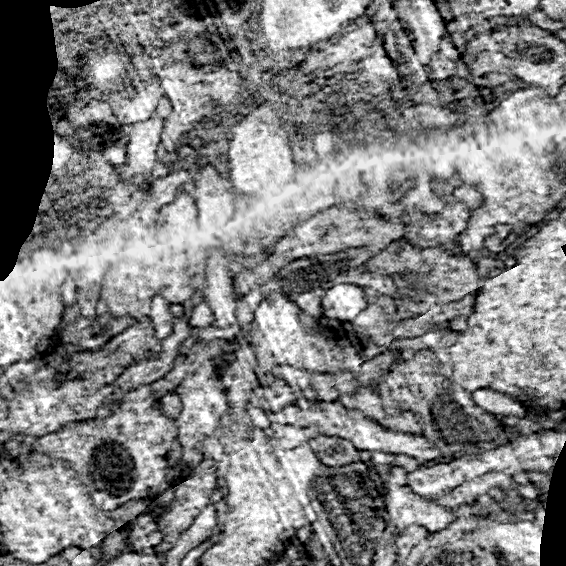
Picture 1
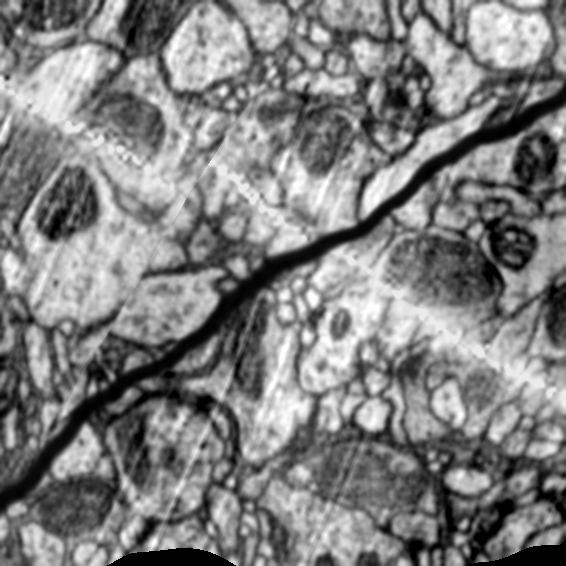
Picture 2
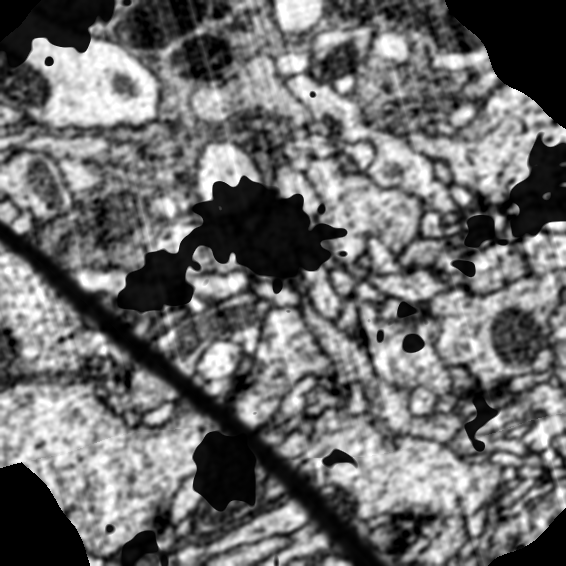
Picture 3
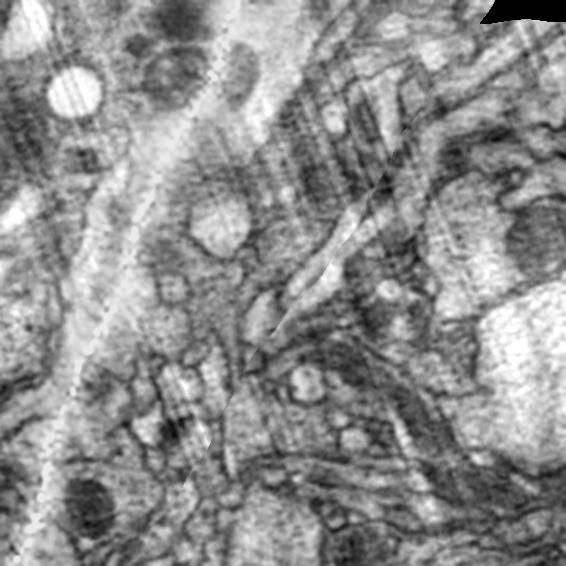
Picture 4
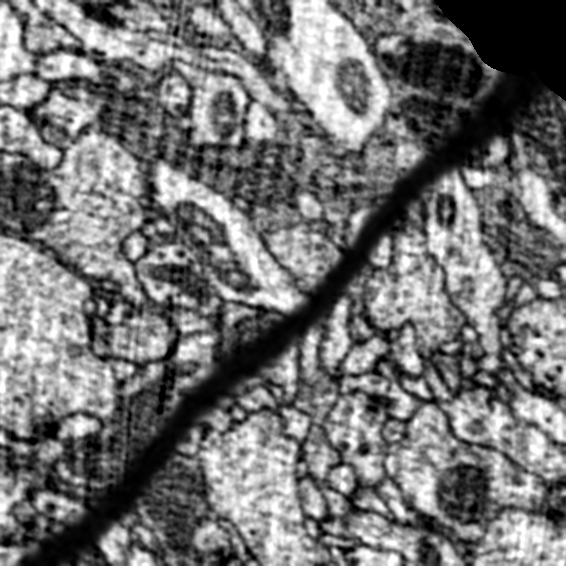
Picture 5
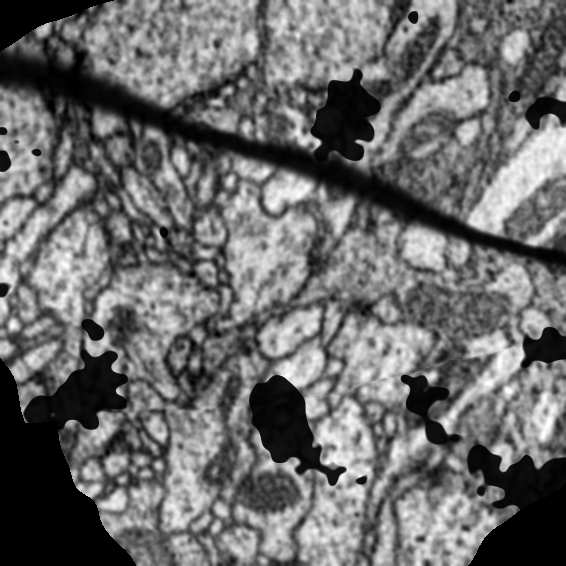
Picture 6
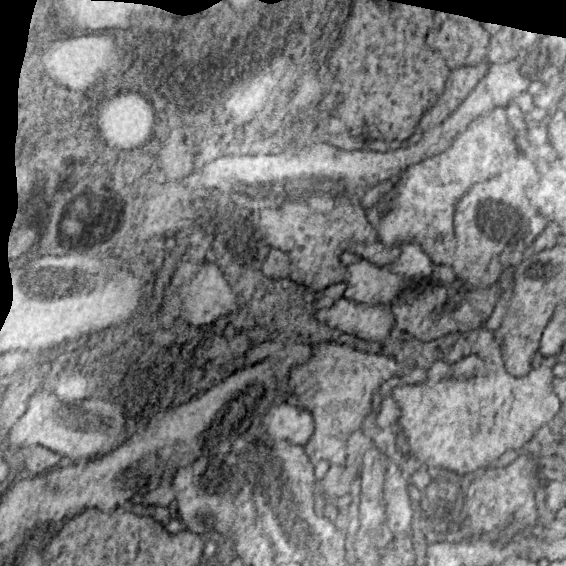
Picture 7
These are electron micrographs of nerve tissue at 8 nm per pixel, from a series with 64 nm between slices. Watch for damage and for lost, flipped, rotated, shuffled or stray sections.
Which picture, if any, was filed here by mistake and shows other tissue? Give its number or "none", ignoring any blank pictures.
2

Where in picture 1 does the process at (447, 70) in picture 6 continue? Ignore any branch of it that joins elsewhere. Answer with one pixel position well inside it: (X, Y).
(461, 29)

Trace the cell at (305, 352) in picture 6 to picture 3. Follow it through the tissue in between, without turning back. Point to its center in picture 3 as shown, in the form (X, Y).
(348, 322)

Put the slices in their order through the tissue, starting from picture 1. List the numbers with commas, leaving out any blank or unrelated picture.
1, 3, 5, 4, 7, 6

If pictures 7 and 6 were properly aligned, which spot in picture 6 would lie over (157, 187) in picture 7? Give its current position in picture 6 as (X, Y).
(536, 299)

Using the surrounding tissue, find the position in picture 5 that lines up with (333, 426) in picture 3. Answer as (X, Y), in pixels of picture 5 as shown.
(268, 433)

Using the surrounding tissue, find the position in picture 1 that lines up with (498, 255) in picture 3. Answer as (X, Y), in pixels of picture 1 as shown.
(75, 391)

